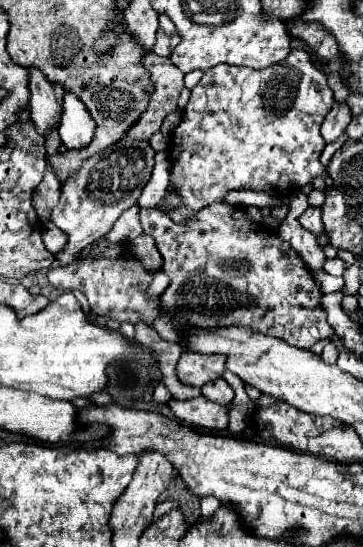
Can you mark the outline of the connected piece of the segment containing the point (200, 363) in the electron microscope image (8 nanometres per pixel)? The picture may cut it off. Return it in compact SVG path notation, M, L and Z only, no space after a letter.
M184 351L178 361L178 379L182 383L202 387L208 381L216 381L226 371L226 355L206 355Z

